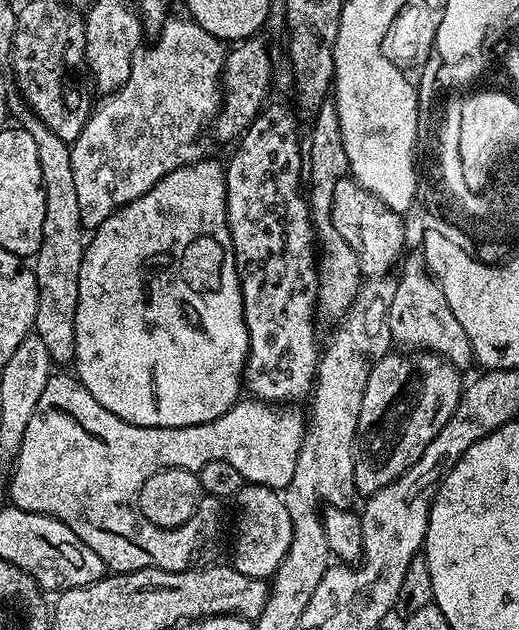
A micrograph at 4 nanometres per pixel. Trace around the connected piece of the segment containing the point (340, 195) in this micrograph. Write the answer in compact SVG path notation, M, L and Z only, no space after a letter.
M352 178L343 179L335 186L331 206L335 230L343 234L343 238L359 258L362 273L366 277L388 277L393 263L397 259L402 259L401 251L405 248L405 224L401 221L400 214L402 215L396 207L385 204L374 192L367 191Z

